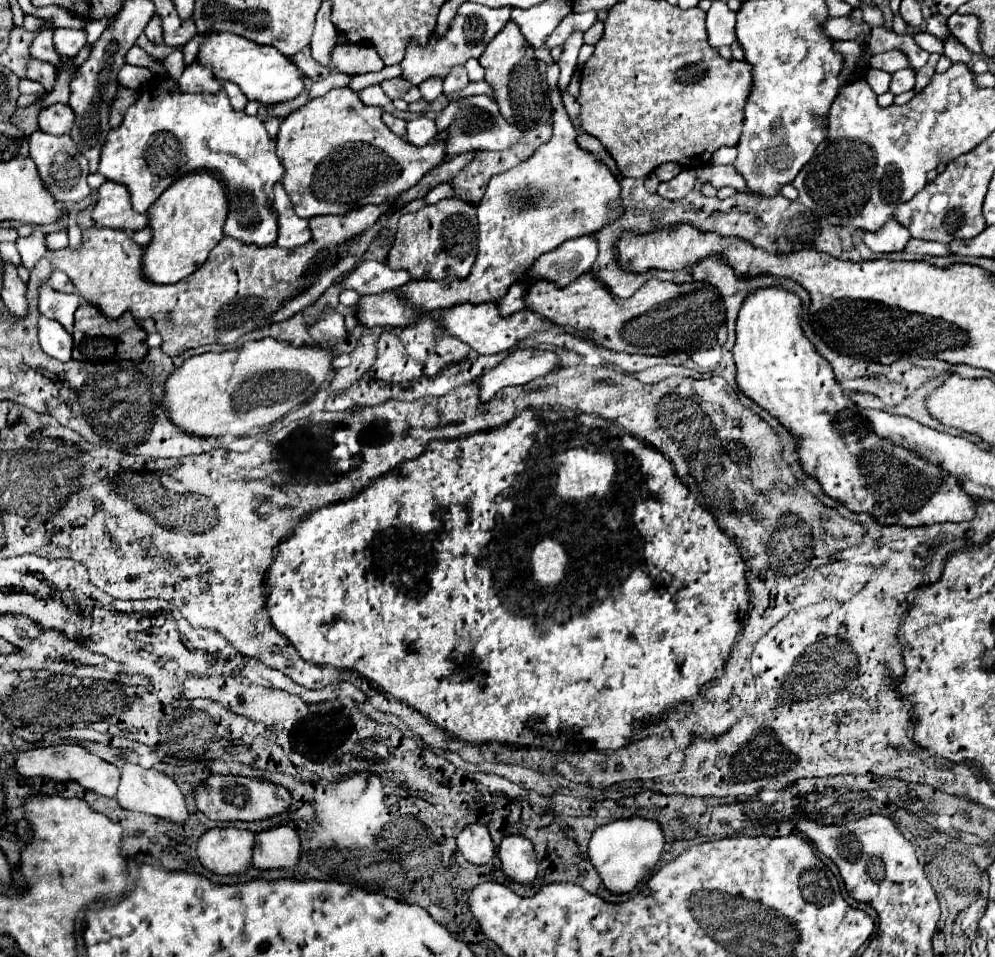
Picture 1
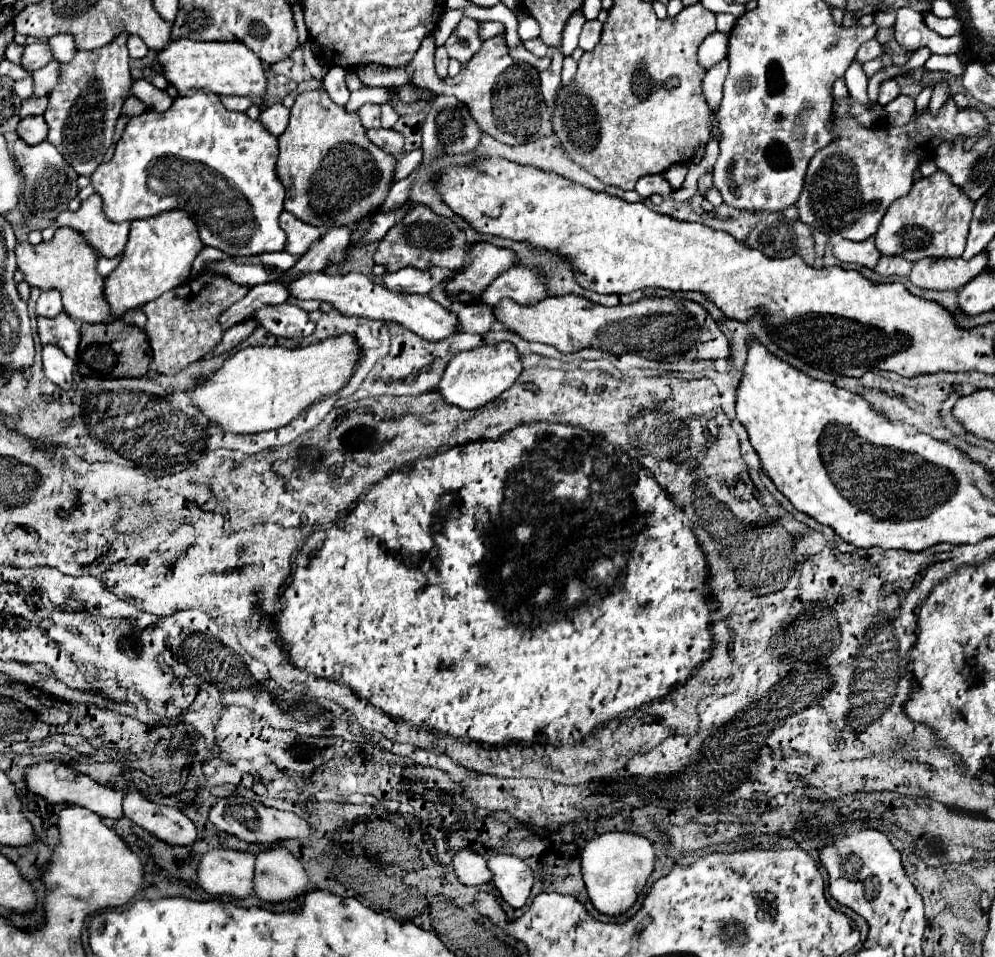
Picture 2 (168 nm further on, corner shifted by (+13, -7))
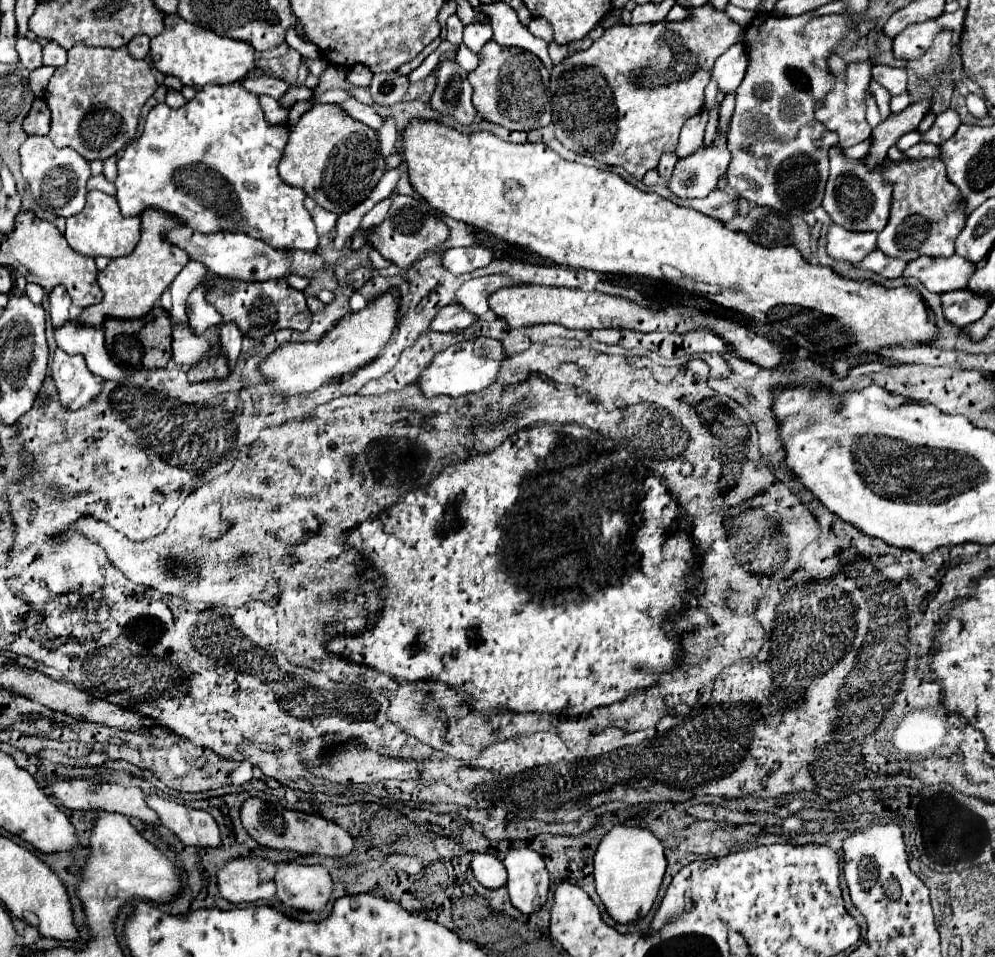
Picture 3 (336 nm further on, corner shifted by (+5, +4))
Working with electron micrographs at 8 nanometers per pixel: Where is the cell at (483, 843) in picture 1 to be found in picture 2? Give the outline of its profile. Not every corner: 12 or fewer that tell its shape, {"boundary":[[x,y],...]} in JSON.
{"boundary":[[459,850],[453,868],[465,886],[481,886],[493,878],[487,860]]}

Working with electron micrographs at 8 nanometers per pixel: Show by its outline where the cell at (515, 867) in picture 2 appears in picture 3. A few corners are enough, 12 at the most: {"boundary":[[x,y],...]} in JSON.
{"boundary":[[513,847],[503,859],[511,903],[533,913],[547,901],[543,857]]}

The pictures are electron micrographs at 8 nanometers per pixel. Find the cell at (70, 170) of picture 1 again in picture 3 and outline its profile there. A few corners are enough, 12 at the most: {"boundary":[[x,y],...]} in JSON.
{"boundary":[[29,135],[21,173],[37,205],[61,217],[85,205],[89,163]]}

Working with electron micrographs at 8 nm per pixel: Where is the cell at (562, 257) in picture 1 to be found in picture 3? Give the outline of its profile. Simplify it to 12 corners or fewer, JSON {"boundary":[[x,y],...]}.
{"boundary":[[505,273],[475,277],[455,295],[467,311],[483,315],[489,297],[513,285]]}

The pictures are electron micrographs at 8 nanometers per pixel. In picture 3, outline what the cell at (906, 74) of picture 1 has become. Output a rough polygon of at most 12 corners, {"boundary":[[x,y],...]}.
{"boundary":[[873,67],[873,79],[891,95],[907,89],[905,69]]}

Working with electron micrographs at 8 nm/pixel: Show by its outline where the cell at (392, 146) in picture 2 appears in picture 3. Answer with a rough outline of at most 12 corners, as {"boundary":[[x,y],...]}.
{"boundary":[[345,101],[343,111],[379,131],[383,117],[375,107]]}

